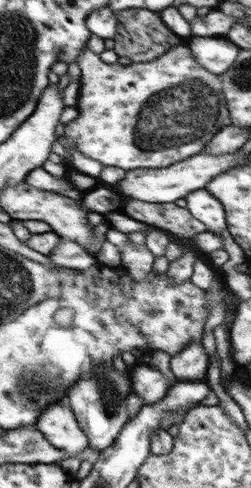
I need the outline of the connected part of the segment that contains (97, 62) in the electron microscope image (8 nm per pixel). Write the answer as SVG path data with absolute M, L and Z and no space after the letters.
M185 43L174 46L151 62L132 62L127 66L117 61L105 62L85 45L77 57L77 63L81 77L75 107L79 112L74 121L65 125L63 137L80 154L96 159L102 165L114 165L126 171L165 168L200 154L206 149L213 134L231 125L228 108L225 107L221 79L196 63Z

